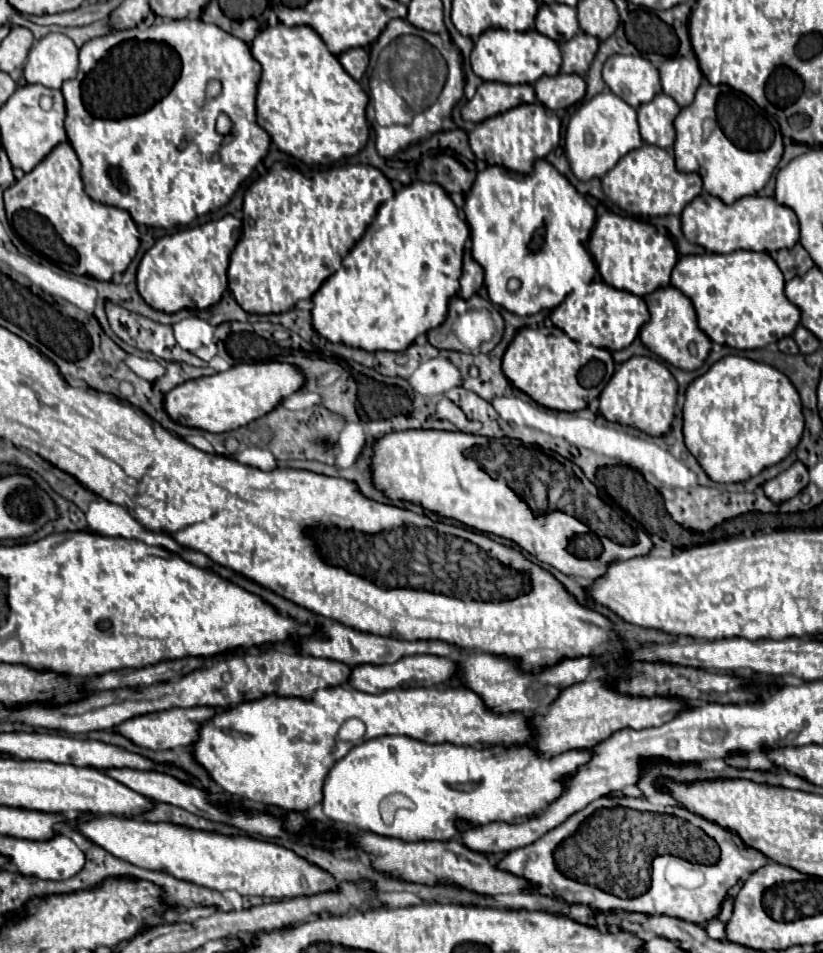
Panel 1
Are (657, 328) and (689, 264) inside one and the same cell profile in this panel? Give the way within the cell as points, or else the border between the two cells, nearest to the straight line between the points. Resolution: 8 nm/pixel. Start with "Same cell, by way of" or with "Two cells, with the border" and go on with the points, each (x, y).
Two cells, with the border (671, 284), (682, 291), (693, 303), (700, 329), (713, 342)

